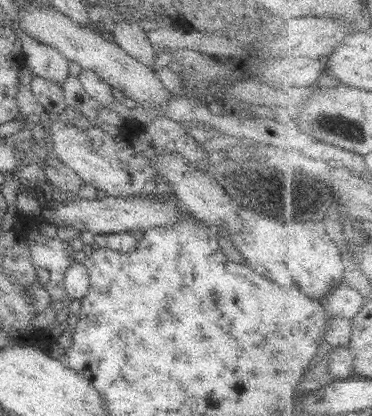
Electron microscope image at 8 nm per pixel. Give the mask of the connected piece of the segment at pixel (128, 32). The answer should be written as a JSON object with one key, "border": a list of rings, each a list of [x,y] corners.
{"border":[[[127,17],[127,21],[119,20],[114,23],[111,34],[112,42],[154,72],[153,64],[156,52],[146,39],[146,33],[142,31],[142,27],[132,23]]]}

